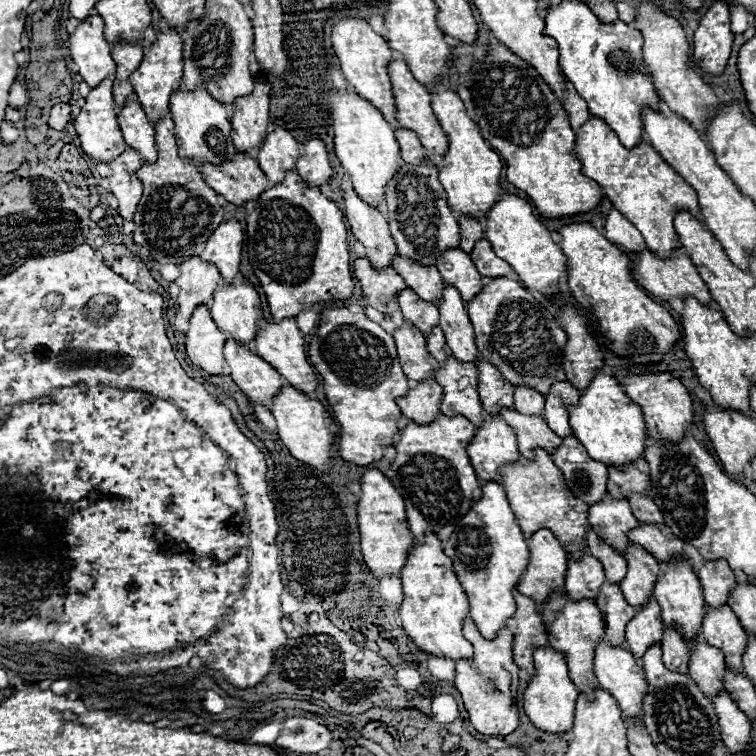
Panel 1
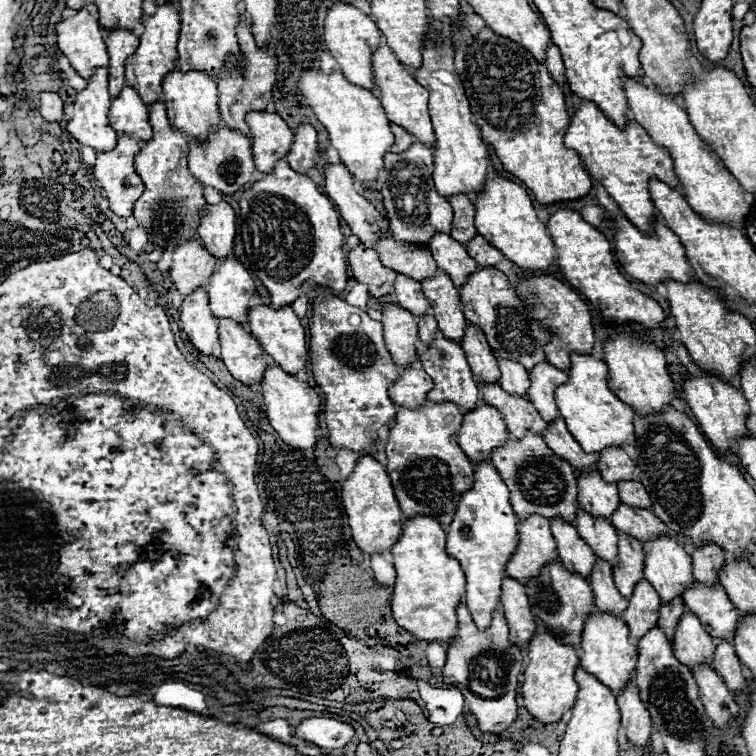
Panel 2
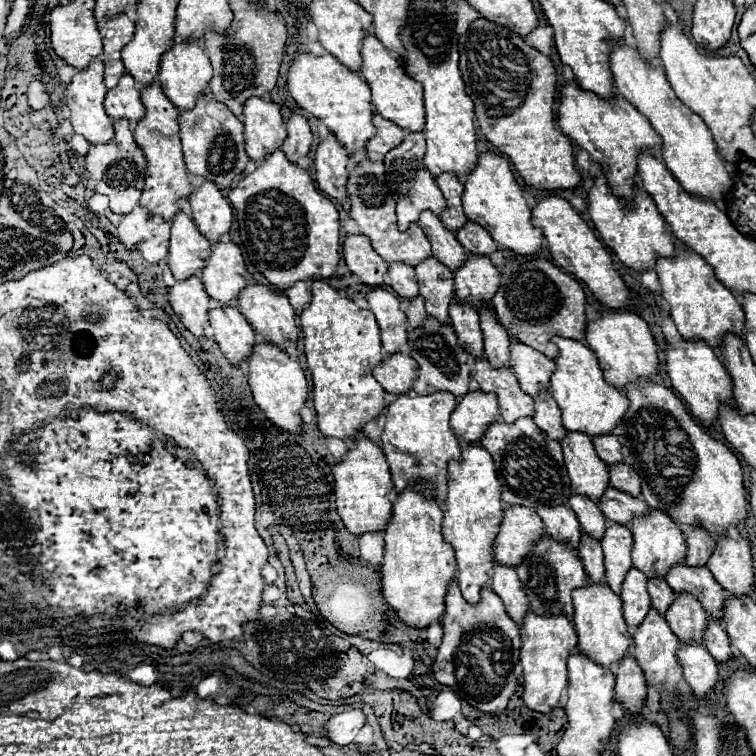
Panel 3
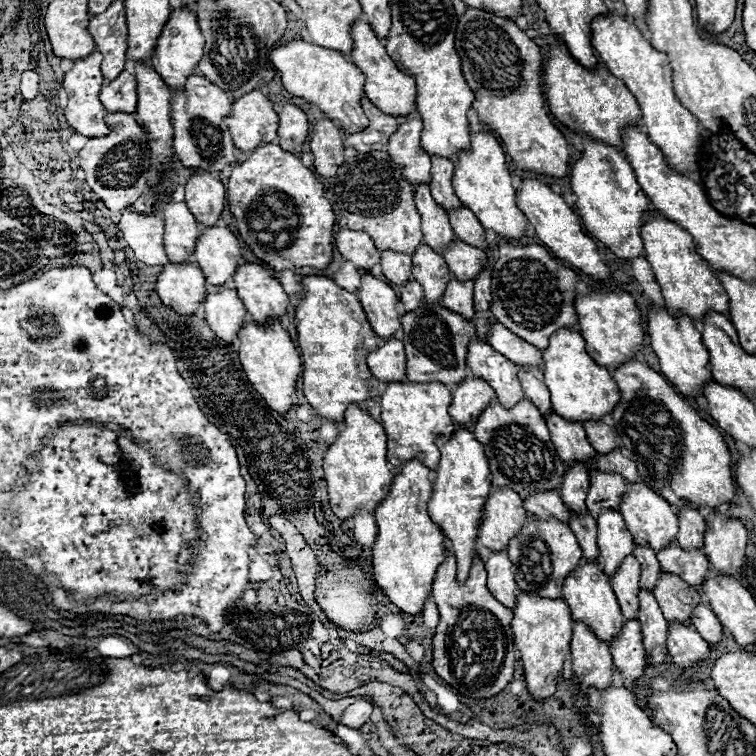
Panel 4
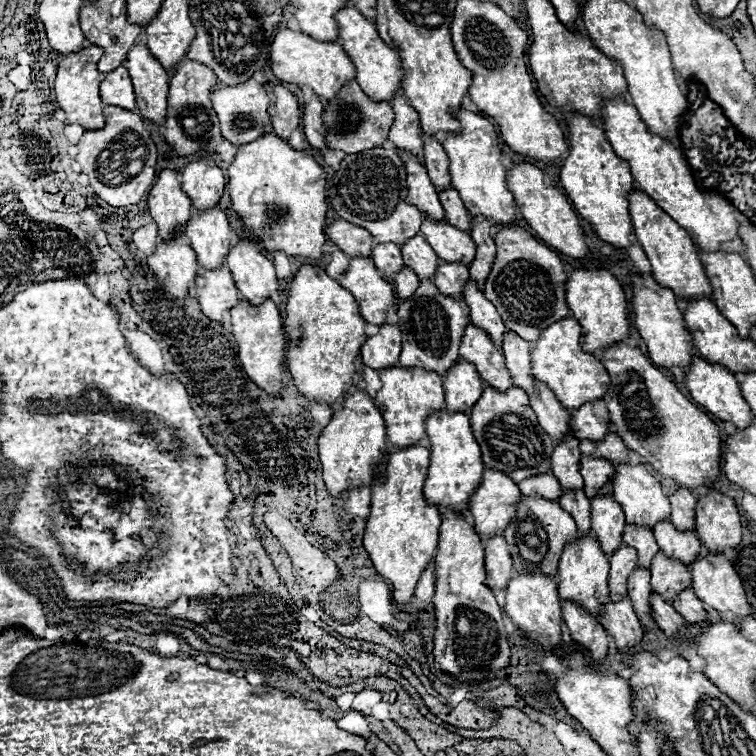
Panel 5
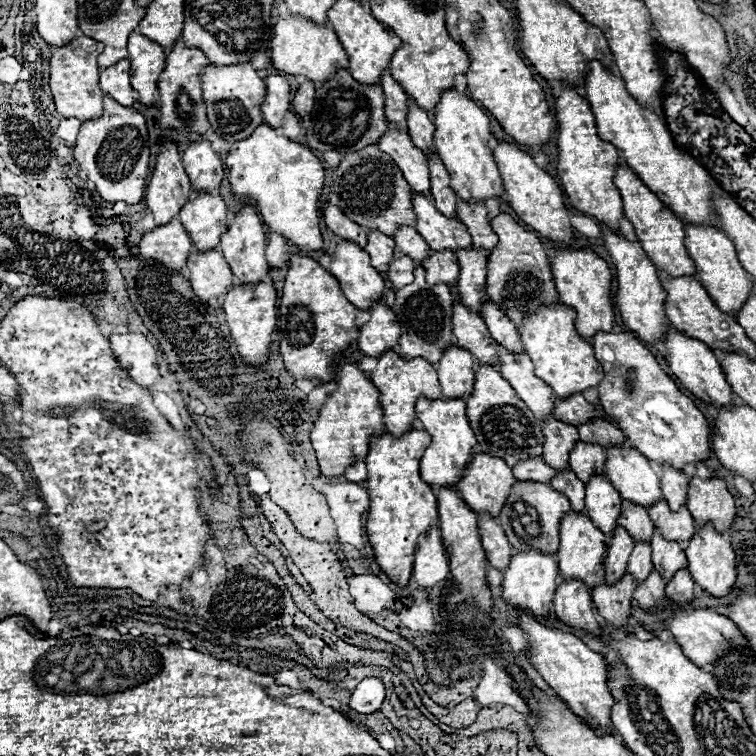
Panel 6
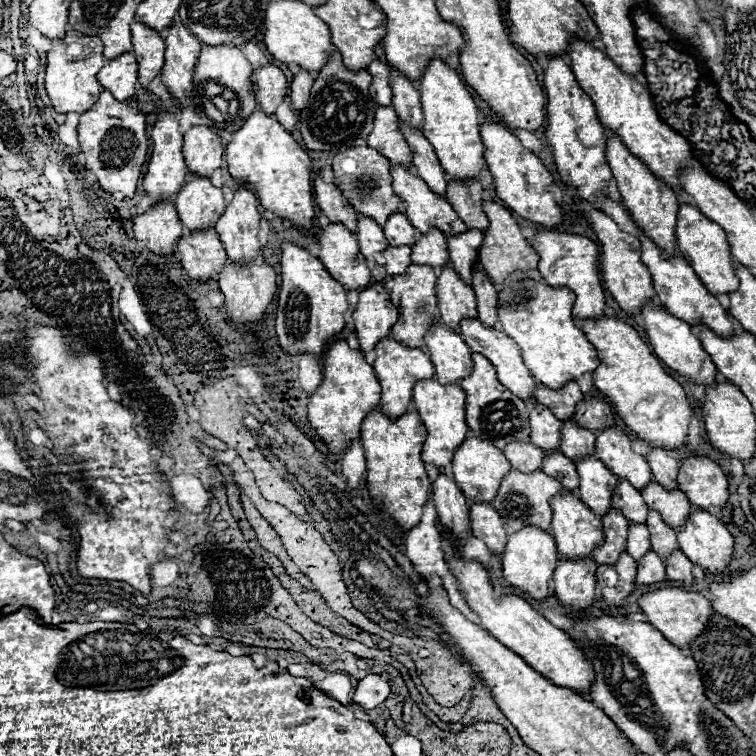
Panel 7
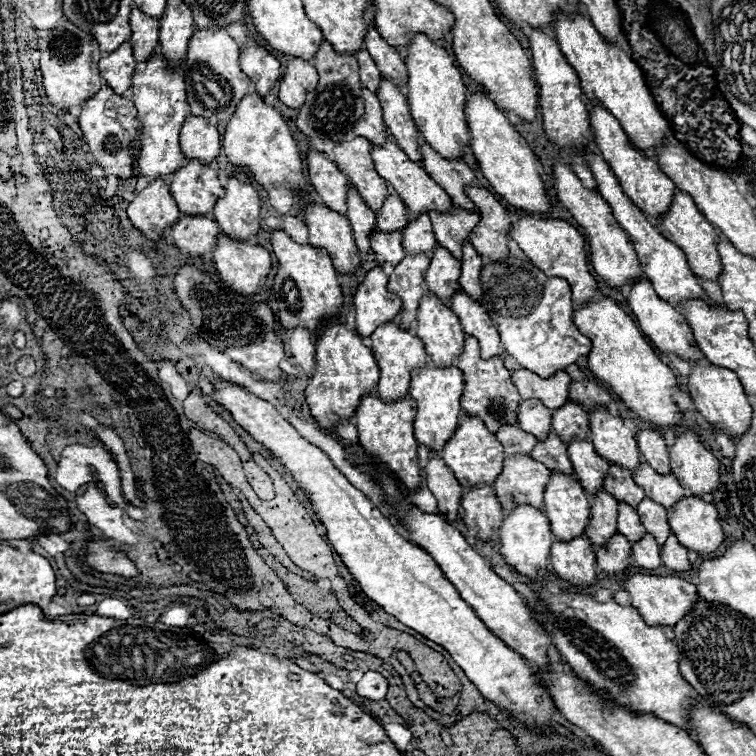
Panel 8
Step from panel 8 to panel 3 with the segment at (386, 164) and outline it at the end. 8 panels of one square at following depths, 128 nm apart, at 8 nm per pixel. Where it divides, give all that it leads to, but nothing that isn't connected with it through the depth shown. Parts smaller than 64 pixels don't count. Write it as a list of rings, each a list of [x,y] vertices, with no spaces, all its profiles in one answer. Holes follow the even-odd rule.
[[[470,254],[466,264],[454,272],[456,298],[464,304],[480,310],[482,304],[490,304],[500,284],[500,272],[488,256]]]

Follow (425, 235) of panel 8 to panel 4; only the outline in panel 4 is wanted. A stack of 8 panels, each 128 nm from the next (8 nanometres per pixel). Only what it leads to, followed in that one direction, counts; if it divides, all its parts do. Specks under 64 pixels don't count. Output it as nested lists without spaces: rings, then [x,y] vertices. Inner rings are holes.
[[[452,278],[442,296],[442,304],[446,304],[446,308],[450,308],[452,312],[458,312],[460,316],[466,316],[466,320],[472,320],[474,318],[472,288],[474,282],[458,282],[456,278]]]

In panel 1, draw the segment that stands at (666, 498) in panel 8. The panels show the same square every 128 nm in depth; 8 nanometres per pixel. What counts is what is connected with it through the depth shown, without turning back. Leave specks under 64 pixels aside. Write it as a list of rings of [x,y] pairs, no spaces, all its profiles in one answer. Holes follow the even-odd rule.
[[[724,606],[720,610],[706,610],[706,618],[702,622],[702,636],[708,644],[722,650],[726,656],[726,664],[734,668],[734,672],[744,672],[742,668],[742,650],[746,650],[748,634],[740,626],[736,614]]]

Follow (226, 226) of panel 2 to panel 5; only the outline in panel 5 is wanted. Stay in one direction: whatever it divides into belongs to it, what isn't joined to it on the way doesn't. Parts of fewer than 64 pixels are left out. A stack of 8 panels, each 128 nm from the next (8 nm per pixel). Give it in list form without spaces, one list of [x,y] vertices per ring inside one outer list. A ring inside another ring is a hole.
[[[194,160],[182,170],[182,190],[190,196],[194,208],[216,208],[216,204],[222,198],[224,186],[224,172],[218,166],[208,166],[204,160]]]

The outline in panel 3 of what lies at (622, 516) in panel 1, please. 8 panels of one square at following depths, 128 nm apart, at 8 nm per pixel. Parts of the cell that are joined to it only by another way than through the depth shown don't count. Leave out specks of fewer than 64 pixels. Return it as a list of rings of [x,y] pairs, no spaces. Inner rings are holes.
[[[568,432],[560,444],[564,452],[564,464],[572,480],[572,492],[586,494],[598,502],[610,484],[610,476],[606,464],[598,460],[590,436]]]

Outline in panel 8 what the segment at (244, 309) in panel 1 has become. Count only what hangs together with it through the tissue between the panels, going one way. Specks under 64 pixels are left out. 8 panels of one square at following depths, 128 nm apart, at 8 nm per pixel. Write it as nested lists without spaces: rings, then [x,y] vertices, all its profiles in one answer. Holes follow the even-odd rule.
[[[188,160],[188,164],[172,176],[170,190],[180,212],[188,216],[210,214],[216,200],[222,198],[222,186],[214,170],[198,160]]]

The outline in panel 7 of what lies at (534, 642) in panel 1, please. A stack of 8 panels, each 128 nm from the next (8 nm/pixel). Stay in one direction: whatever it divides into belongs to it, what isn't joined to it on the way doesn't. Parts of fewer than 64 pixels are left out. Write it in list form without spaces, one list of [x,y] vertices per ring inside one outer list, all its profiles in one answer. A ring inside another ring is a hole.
[[[474,502],[470,506],[470,520],[472,520],[472,536],[480,538],[492,554],[502,554],[506,548],[508,534],[504,530],[504,522],[498,512],[484,502]]]

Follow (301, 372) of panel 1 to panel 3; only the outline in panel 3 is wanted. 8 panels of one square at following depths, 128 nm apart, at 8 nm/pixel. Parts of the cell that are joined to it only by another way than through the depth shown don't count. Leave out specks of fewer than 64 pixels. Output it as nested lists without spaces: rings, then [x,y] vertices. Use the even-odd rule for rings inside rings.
[[[248,284],[240,292],[238,308],[246,316],[246,320],[252,324],[252,328],[258,332],[258,336],[262,336],[264,342],[270,342],[284,352],[288,352],[292,346],[296,346],[296,340],[298,340],[296,314],[294,314],[294,308],[290,306],[288,298],[282,296],[280,292],[270,290],[266,286],[258,286],[258,284]]]

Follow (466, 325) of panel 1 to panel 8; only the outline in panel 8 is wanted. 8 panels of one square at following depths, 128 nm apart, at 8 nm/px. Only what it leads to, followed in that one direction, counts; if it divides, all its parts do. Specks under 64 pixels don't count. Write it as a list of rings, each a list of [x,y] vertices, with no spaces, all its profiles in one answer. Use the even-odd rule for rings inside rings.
[[[390,194],[380,212],[376,214],[376,228],[380,232],[400,232],[406,228],[408,220],[410,218],[402,200],[396,194]]]

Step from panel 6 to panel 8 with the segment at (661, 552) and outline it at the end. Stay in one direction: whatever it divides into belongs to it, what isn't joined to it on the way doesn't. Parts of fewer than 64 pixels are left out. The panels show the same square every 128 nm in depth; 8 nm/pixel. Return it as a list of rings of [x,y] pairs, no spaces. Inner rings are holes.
[[[646,498],[638,506],[638,514],[640,514],[640,520],[646,526],[646,530],[656,538],[658,546],[662,542],[666,542],[666,538],[672,534],[672,530],[668,526],[668,510]]]

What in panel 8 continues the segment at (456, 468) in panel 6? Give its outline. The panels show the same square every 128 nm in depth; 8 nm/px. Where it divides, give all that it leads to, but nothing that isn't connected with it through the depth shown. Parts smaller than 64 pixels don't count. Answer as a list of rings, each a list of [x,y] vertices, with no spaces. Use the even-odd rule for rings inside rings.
[[[426,366],[426,368],[412,370],[410,396],[418,402],[418,416],[414,422],[416,440],[436,454],[442,452],[444,440],[450,440],[450,436],[454,434],[454,428],[458,428],[458,424],[460,424],[462,390],[464,390],[464,380],[462,380],[462,372],[456,366],[452,366],[452,368]]]

